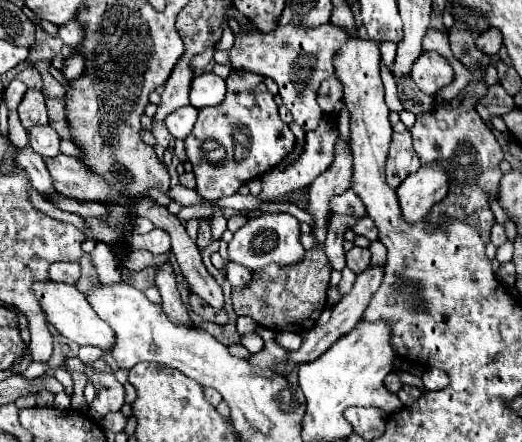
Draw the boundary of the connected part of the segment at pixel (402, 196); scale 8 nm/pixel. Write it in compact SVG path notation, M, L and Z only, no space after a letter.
M428 164L408 176L396 188L396 194L402 208L402 218L408 224L416 224L448 194L448 178L438 164Z

